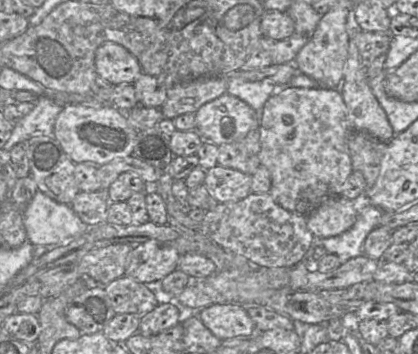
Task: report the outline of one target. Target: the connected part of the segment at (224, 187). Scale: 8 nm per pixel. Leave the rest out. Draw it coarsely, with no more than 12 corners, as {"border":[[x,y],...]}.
{"border":[[233,168],[206,170],[203,186],[219,203],[251,192],[252,176]]}

